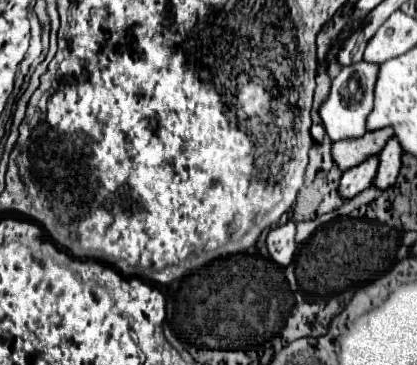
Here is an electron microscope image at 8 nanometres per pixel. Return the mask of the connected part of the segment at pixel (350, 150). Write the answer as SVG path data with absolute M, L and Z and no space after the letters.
M384 127L378 131L366 131L358 139L340 139L338 143L332 143L332 157L342 171L350 169L362 163L366 157L380 153L392 135L394 133L390 127Z

